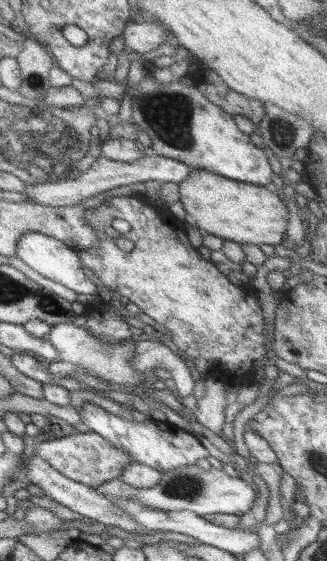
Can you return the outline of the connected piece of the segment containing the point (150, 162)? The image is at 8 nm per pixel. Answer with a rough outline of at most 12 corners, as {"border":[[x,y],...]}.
{"border":[[156,153],[99,155],[76,179],[31,185],[26,200],[69,207],[134,182],[182,182],[191,168]]}

